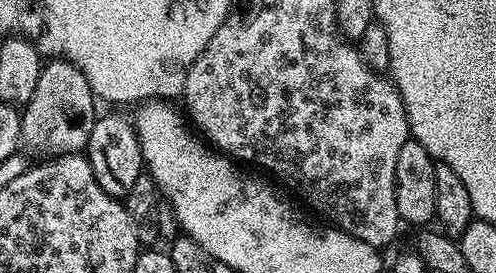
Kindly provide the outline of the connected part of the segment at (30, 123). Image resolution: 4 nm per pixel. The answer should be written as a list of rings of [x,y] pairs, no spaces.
[[[54,57],[41,68],[35,96],[21,110],[21,140],[26,151],[38,150],[45,160],[64,154],[81,154],[89,145],[91,128],[97,122],[99,110],[93,107],[95,95],[89,81],[66,59]]]

